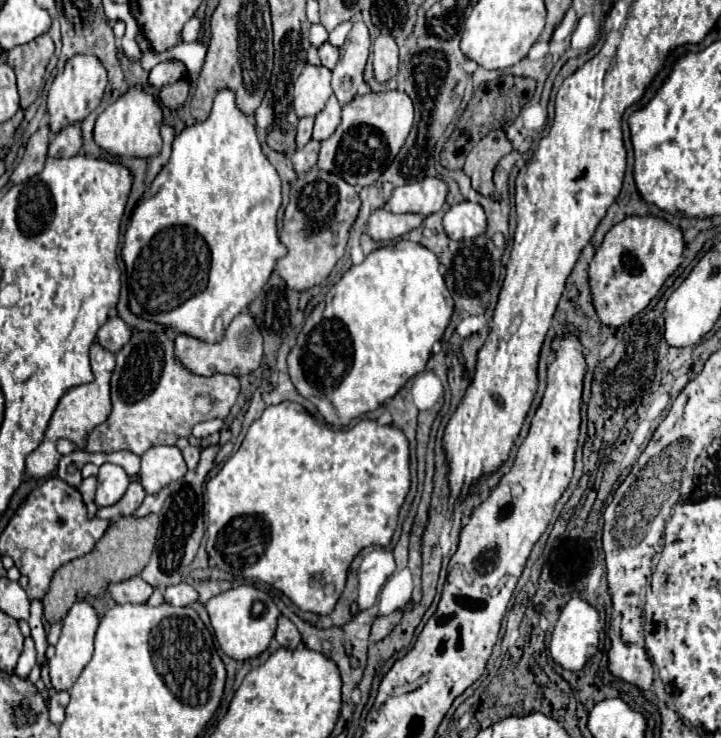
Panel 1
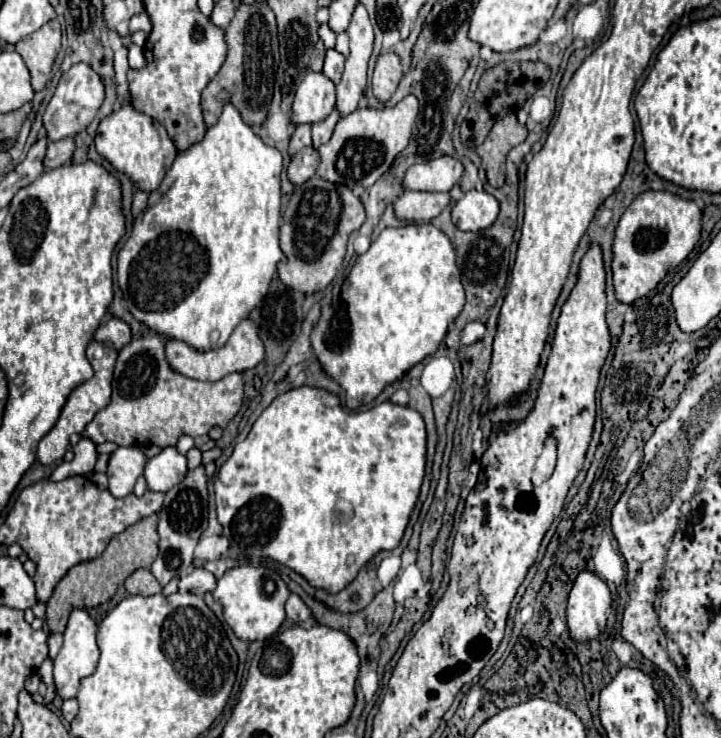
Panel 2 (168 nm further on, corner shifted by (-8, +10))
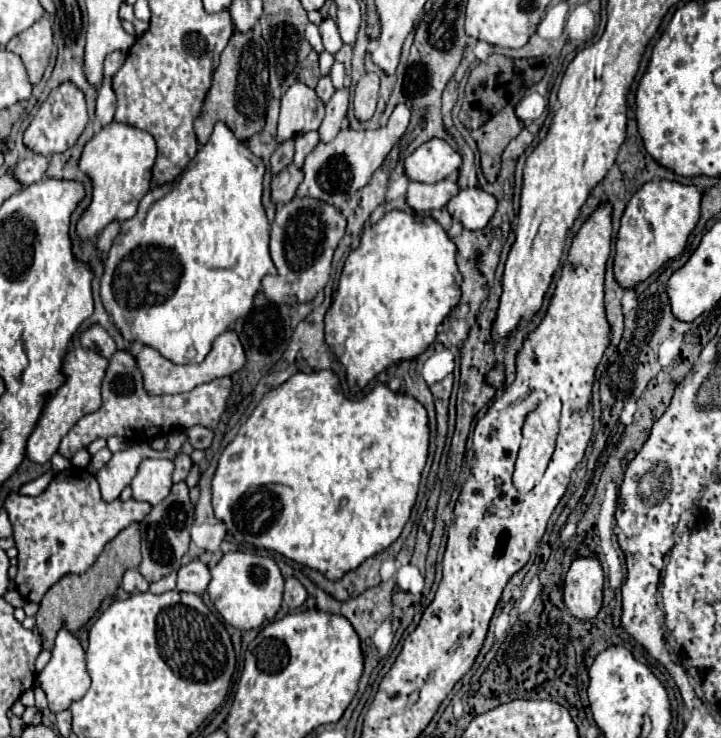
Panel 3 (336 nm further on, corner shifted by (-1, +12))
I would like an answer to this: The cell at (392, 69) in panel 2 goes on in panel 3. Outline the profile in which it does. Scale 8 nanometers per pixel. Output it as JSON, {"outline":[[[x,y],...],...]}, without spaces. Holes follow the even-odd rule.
{"outline":[[[368,72],[360,78],[354,94],[354,108],[356,108],[356,118],[358,120],[368,120],[372,118],[378,102],[378,92],[380,92],[380,76],[376,72]]]}

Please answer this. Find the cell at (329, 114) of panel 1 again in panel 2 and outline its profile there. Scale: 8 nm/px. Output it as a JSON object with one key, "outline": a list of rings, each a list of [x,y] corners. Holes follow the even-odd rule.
{"outline":[[[333,110],[333,112],[327,116],[327,120],[319,122],[319,124],[313,124],[313,128],[311,128],[311,136],[313,136],[313,148],[315,148],[315,150],[331,138],[337,120],[339,120],[339,112]]]}

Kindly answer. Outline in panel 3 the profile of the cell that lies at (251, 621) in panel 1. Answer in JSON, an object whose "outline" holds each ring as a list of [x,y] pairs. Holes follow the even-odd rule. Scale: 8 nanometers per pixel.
{"outline":[[[228,552],[210,572],[212,580],[208,584],[208,594],[224,622],[238,630],[254,630],[274,620],[282,604],[284,578],[272,558],[264,558],[260,554]]]}

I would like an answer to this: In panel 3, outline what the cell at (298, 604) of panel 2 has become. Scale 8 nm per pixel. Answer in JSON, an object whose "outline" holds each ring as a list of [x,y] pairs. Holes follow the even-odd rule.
{"outline":[[[286,578],[286,588],[284,588],[284,602],[290,610],[300,608],[306,602],[306,590],[296,578]]]}

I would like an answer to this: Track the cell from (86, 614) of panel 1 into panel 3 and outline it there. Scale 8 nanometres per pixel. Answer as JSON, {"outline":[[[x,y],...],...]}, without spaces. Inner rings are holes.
{"outline":[[[62,628],[58,632],[56,644],[52,648],[52,658],[46,664],[46,668],[38,674],[38,680],[40,680],[42,690],[46,692],[48,708],[52,712],[60,712],[60,710],[70,708],[72,700],[82,698],[86,694],[86,690],[90,688],[90,676],[88,676],[88,670],[86,670],[86,654],[84,654],[84,648],[82,648],[80,640],[68,628]]]}

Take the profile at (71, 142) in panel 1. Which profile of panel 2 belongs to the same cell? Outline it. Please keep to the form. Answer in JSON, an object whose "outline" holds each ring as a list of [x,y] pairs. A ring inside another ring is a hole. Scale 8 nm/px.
{"outline":[[[65,138],[59,142],[47,142],[47,154],[43,160],[45,168],[59,168],[67,164],[73,156],[73,138]]]}

